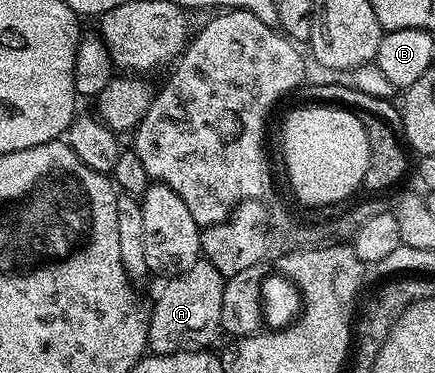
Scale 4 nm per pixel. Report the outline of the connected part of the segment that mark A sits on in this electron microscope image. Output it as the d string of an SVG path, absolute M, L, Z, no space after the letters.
M199 260L192 264L192 268L188 268L188 272L175 274L167 282L170 283L159 292L158 299L154 302L154 310L152 306L148 314L149 349L156 354L175 354L181 350L200 350L209 347L211 345L209 342L220 334L220 300L226 287L222 274L216 272L216 268L212 268L210 262Z

